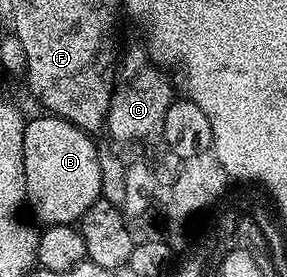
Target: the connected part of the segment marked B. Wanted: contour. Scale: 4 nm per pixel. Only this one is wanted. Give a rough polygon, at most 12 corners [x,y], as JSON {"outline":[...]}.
{"outline":[[24,125],[27,206],[75,224],[101,198],[93,136]]}

